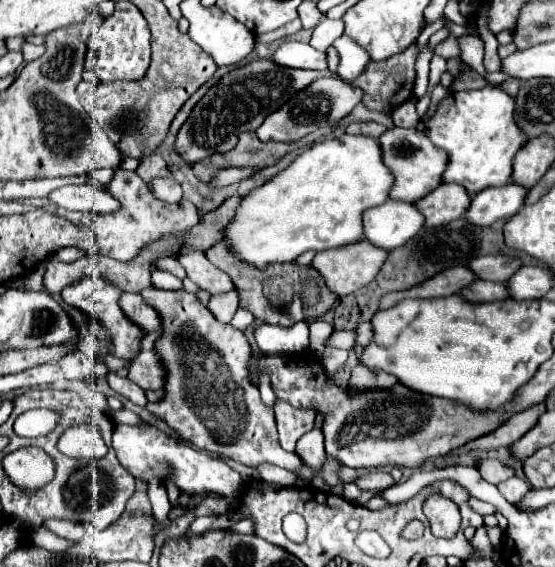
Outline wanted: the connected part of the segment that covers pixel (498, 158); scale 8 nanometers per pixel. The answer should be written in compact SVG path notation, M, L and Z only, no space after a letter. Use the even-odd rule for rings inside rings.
M486 85L484 89L450 93L438 105L436 115L432 119L424 119L430 141L436 147L446 149L450 155L444 183L458 183L474 197L486 187L498 187L510 181L514 155L528 141L528 135L514 119L514 111L514 97L500 87Z

